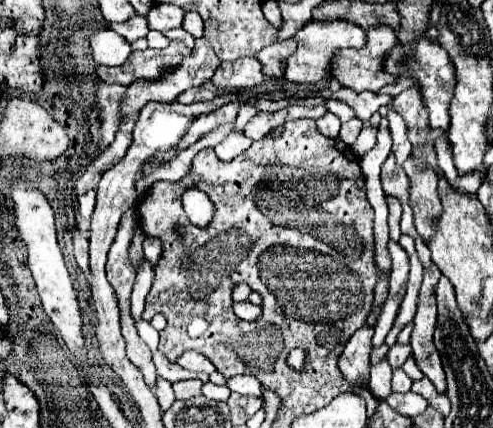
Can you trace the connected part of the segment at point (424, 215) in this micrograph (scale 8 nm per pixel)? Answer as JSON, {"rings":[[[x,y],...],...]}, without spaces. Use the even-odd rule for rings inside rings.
{"rings":[[[409,157],[403,165],[409,177],[409,205],[413,209],[413,223],[417,233],[427,241],[433,233],[433,219],[441,213],[441,203],[437,195],[437,173],[431,169],[415,169],[415,161]]]}

